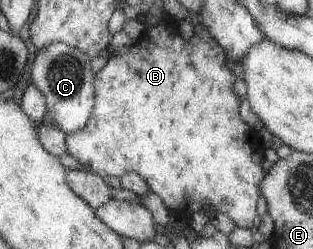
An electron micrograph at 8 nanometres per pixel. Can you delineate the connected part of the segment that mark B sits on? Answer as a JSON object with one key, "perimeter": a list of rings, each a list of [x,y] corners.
{"perimeter":[[[164,17],[160,22],[145,26],[142,38],[132,44],[128,52],[120,55],[109,54],[106,64],[95,75],[94,78],[94,106],[90,112],[88,124],[82,130],[65,134],[66,146],[68,152],[78,160],[82,171],[97,173],[103,176],[122,176],[124,172],[136,172],[140,174],[150,187],[150,190],[163,199],[168,211],[174,211],[177,218],[182,221],[188,221],[194,212],[203,211],[208,216],[213,217],[218,213],[226,214],[235,222],[236,226],[245,229],[252,228],[252,220],[256,216],[256,202],[260,198],[260,182],[262,182],[262,153],[264,151],[261,143],[261,135],[259,130],[251,128],[244,122],[238,114],[238,106],[240,106],[240,98],[232,92],[232,82],[236,80],[236,76],[226,68],[226,54],[224,49],[208,34],[205,38],[192,36],[192,40],[184,40],[180,38],[180,34],[176,34],[170,24],[166,24],[171,18]]]}

